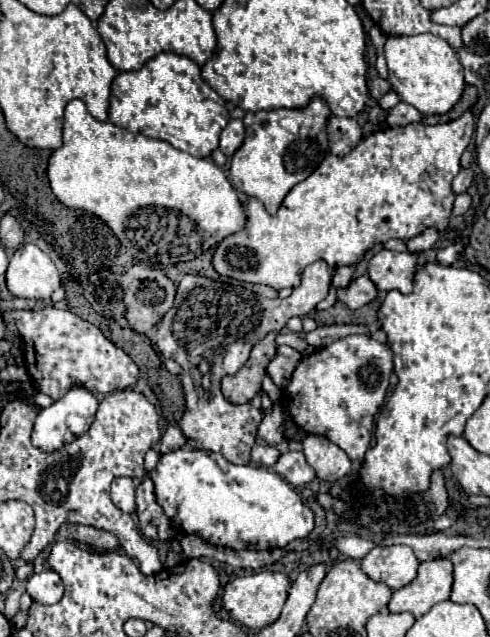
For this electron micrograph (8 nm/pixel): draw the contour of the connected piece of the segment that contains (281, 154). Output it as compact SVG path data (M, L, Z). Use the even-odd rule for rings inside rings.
M313 97L301 109L271 109L271 111L247 111L245 141L231 157L229 179L231 185L249 195L257 197L267 213L275 215L285 195L303 179L307 179L329 151L327 121L331 109L323 97Z

